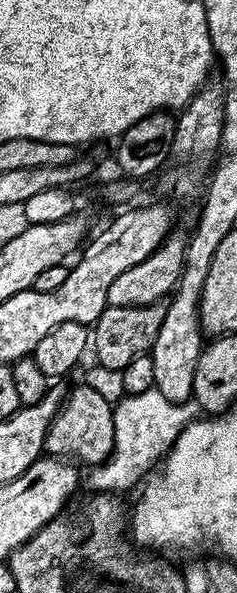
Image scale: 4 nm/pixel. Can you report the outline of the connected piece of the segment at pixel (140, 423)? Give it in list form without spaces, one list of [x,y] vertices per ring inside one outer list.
[[[155,388],[146,390],[145,393],[127,395],[123,401],[114,406],[114,449],[105,463],[96,464],[90,471],[89,485],[91,491],[100,494],[120,493],[136,487],[144,480],[150,472],[149,466],[166,456],[171,447],[175,444],[177,437],[184,428],[194,422],[200,416],[200,409],[195,400],[190,399],[184,403],[175,403],[161,394]]]

